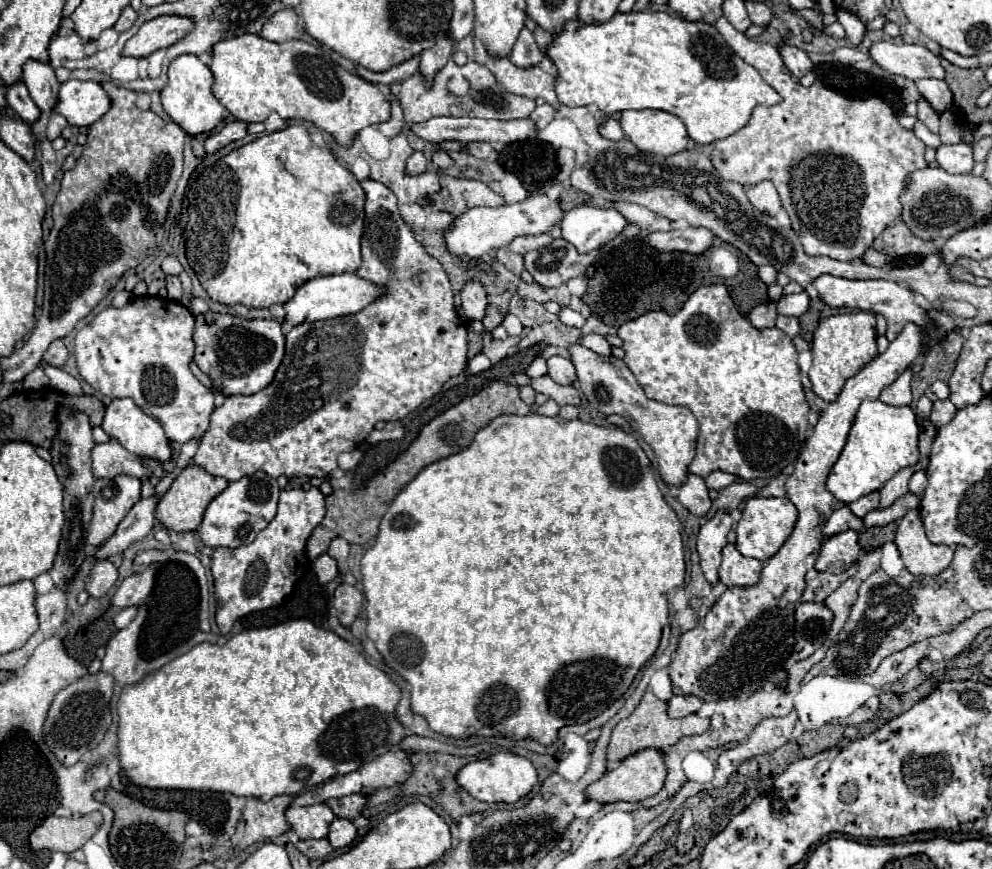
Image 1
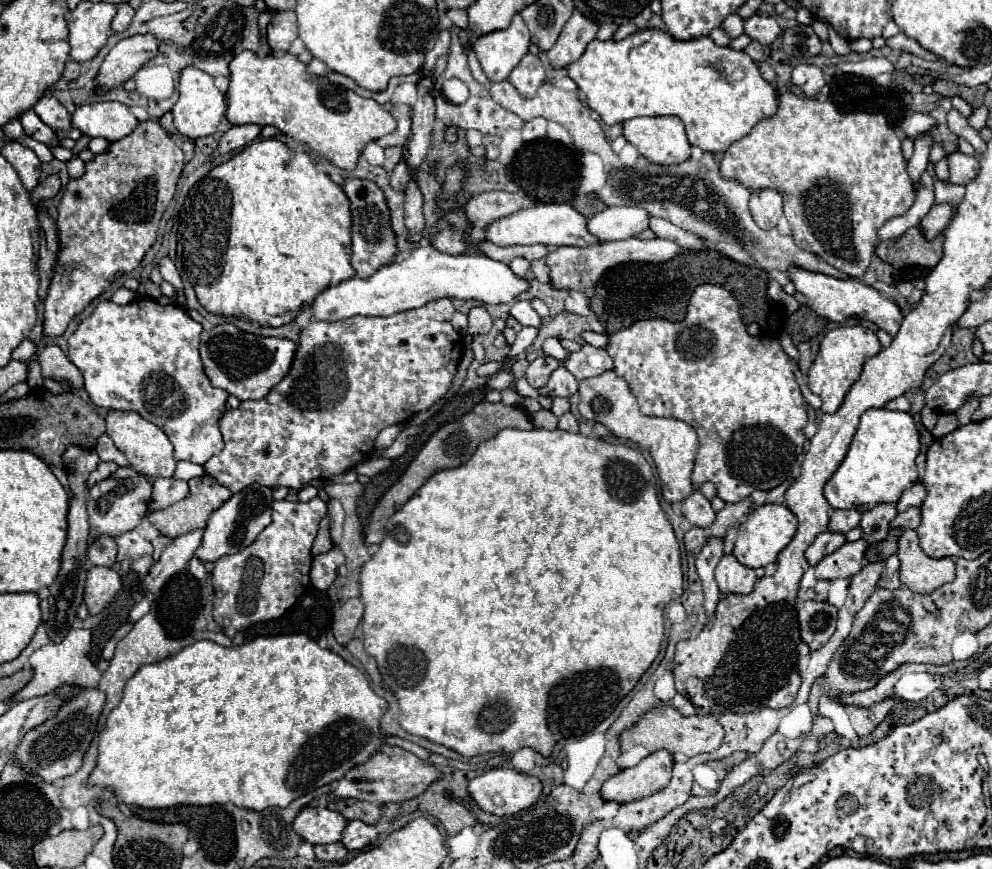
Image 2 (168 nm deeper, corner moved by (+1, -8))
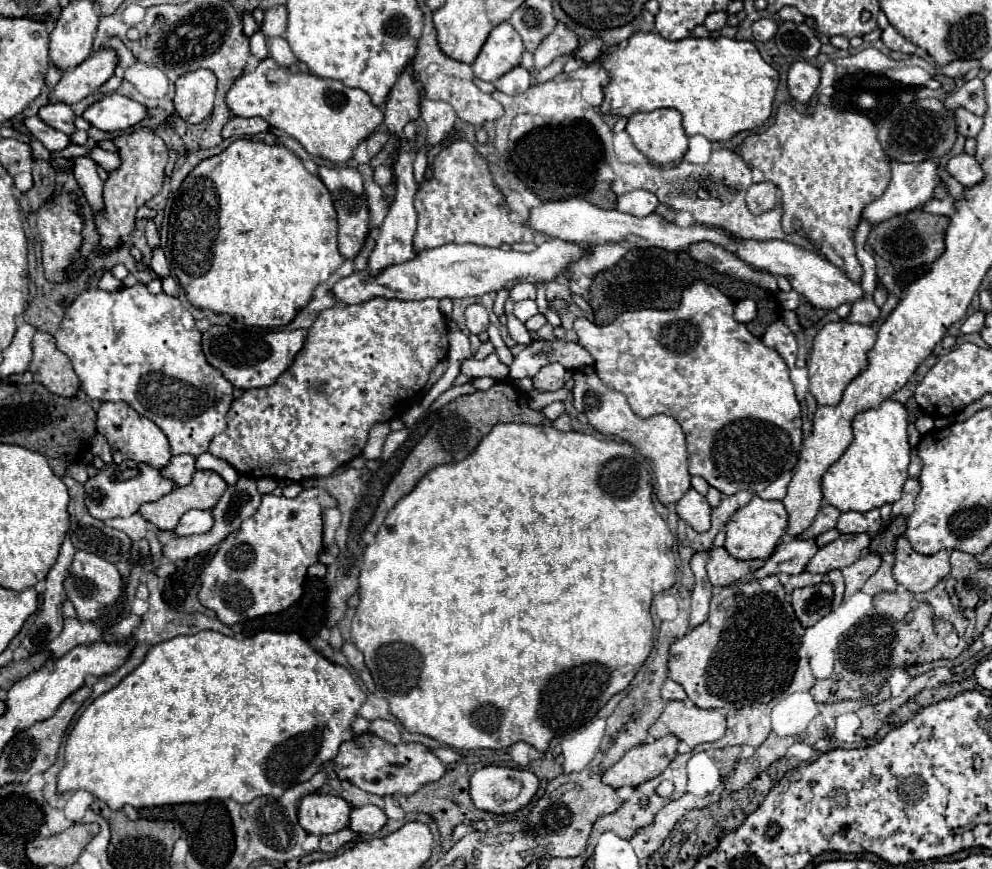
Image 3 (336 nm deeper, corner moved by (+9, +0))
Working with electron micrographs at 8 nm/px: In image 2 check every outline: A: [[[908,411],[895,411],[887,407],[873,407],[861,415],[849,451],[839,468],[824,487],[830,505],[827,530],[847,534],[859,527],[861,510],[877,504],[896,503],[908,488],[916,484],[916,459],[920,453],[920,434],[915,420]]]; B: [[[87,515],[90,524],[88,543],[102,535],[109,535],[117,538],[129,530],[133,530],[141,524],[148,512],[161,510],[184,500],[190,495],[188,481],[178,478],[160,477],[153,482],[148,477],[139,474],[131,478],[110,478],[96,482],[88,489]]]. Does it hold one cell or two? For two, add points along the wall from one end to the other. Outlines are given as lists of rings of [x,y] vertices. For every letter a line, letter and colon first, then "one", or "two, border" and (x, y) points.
A: two, border (831, 510), (833, 508), (857, 508), (860, 510)
B: two, border (152, 482), (151, 501), (148, 504), (148, 511)

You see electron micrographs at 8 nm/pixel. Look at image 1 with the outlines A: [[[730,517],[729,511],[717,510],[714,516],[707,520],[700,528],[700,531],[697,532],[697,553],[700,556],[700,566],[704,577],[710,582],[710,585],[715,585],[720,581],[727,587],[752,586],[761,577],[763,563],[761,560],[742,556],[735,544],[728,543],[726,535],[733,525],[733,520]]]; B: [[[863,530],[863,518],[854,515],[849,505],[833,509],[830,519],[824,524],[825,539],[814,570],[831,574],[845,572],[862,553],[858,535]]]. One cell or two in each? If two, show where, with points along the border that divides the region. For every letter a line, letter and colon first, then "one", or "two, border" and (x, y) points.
A: two, border (728, 544), (720, 553), (721, 559), (717, 568), (719, 580)
B: two, border (859, 532), (849, 528), (825, 537)

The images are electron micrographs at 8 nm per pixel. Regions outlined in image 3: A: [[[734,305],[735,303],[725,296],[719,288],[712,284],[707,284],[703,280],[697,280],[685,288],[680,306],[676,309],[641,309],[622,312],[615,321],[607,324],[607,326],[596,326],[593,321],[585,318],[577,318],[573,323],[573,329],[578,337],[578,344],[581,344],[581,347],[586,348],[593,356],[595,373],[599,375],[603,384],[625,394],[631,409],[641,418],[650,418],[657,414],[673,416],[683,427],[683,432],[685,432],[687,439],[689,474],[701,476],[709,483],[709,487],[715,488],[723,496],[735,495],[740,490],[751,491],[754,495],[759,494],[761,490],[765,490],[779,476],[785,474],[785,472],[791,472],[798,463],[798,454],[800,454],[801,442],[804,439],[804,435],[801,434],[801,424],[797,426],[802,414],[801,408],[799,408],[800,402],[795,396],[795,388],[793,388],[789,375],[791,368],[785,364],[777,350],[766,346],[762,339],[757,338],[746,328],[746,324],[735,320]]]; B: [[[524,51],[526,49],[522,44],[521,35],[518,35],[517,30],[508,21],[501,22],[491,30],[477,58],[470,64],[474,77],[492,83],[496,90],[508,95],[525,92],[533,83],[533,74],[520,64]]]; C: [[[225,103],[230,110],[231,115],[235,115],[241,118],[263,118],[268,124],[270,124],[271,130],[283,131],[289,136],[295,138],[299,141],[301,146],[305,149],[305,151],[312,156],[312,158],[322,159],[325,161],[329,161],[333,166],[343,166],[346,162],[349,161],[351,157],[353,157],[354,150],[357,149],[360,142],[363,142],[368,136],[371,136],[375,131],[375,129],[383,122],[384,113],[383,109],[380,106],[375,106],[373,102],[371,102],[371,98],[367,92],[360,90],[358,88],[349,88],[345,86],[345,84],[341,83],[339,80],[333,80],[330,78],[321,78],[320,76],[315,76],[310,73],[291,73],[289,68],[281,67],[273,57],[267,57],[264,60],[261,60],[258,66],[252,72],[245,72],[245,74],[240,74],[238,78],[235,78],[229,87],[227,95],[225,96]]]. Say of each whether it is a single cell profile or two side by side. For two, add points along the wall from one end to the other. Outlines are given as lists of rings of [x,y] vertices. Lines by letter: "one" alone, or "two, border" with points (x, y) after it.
A: one
B: two, border (519, 64), (515, 64), (492, 83)
C: one

